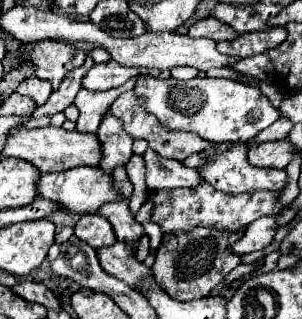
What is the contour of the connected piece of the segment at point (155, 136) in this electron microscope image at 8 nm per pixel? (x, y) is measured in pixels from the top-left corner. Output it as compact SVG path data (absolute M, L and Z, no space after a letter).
M127 91L123 93L113 105L111 105L111 113L119 119L123 119L125 123L125 131L133 137L133 139L145 139L149 143L151 149L155 149L157 153L161 153L161 157L169 157L169 159L177 159L183 161L193 153L209 153L215 147L211 143L207 143L205 147L197 145L197 135L189 133L189 131L169 131L165 129L153 115L149 115L149 111L145 109L145 103L141 101L141 97L137 97L137 93Z

